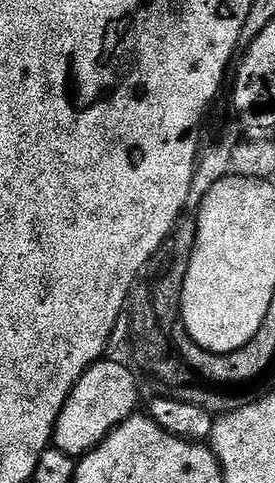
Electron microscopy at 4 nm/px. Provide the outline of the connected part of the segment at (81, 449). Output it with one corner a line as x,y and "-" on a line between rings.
101,359
91,365
70,391
52,432
52,445
77,459
101,445
123,421
137,412
137,374
120,361

